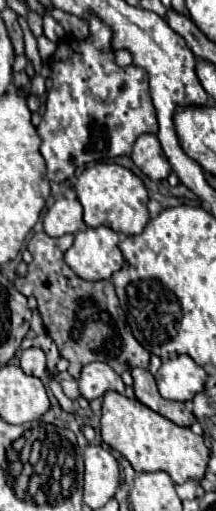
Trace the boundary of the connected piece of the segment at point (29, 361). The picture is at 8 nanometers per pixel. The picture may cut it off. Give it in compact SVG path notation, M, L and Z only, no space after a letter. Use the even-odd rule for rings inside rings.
M36 347L26 349L20 357L20 367L26 375L42 377L46 373L46 357L44 357L42 349L36 349Z

